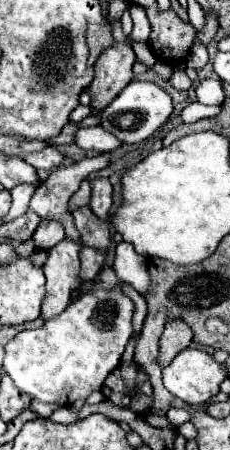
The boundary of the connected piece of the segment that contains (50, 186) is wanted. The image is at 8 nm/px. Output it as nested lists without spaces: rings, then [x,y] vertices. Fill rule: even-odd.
[[[101,153],[91,159],[81,159],[69,167],[55,169],[43,185],[35,191],[32,209],[42,218],[57,219],[63,223],[65,238],[81,243],[80,234],[75,229],[73,217],[69,212],[69,199],[79,189],[79,183],[87,179],[91,173],[105,169],[109,163],[109,155]],[[37,198],[37,209],[35,200]]]

